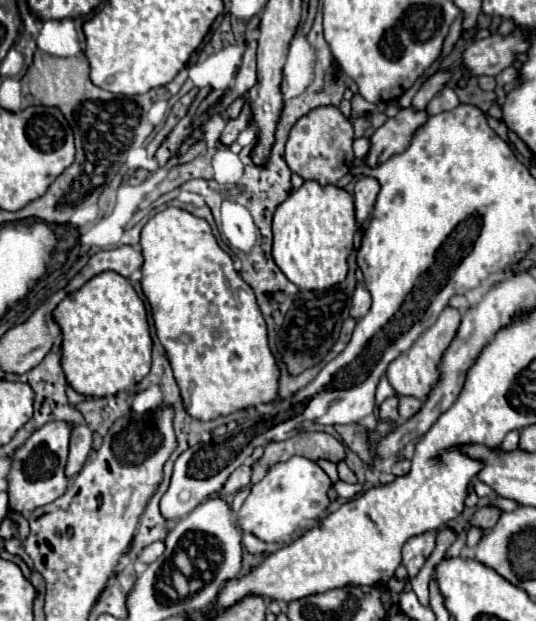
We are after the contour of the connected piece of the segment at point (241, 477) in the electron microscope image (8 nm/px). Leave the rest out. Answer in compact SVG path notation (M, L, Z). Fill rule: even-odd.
M243 464L243 466L239 466L239 470L235 470L235 472L229 476L229 480L225 482L225 486L221 488L221 494L223 494L223 496L225 496L225 494L233 494L233 492L237 492L239 488L249 486L249 482L251 482L251 466L249 466L249 464Z

